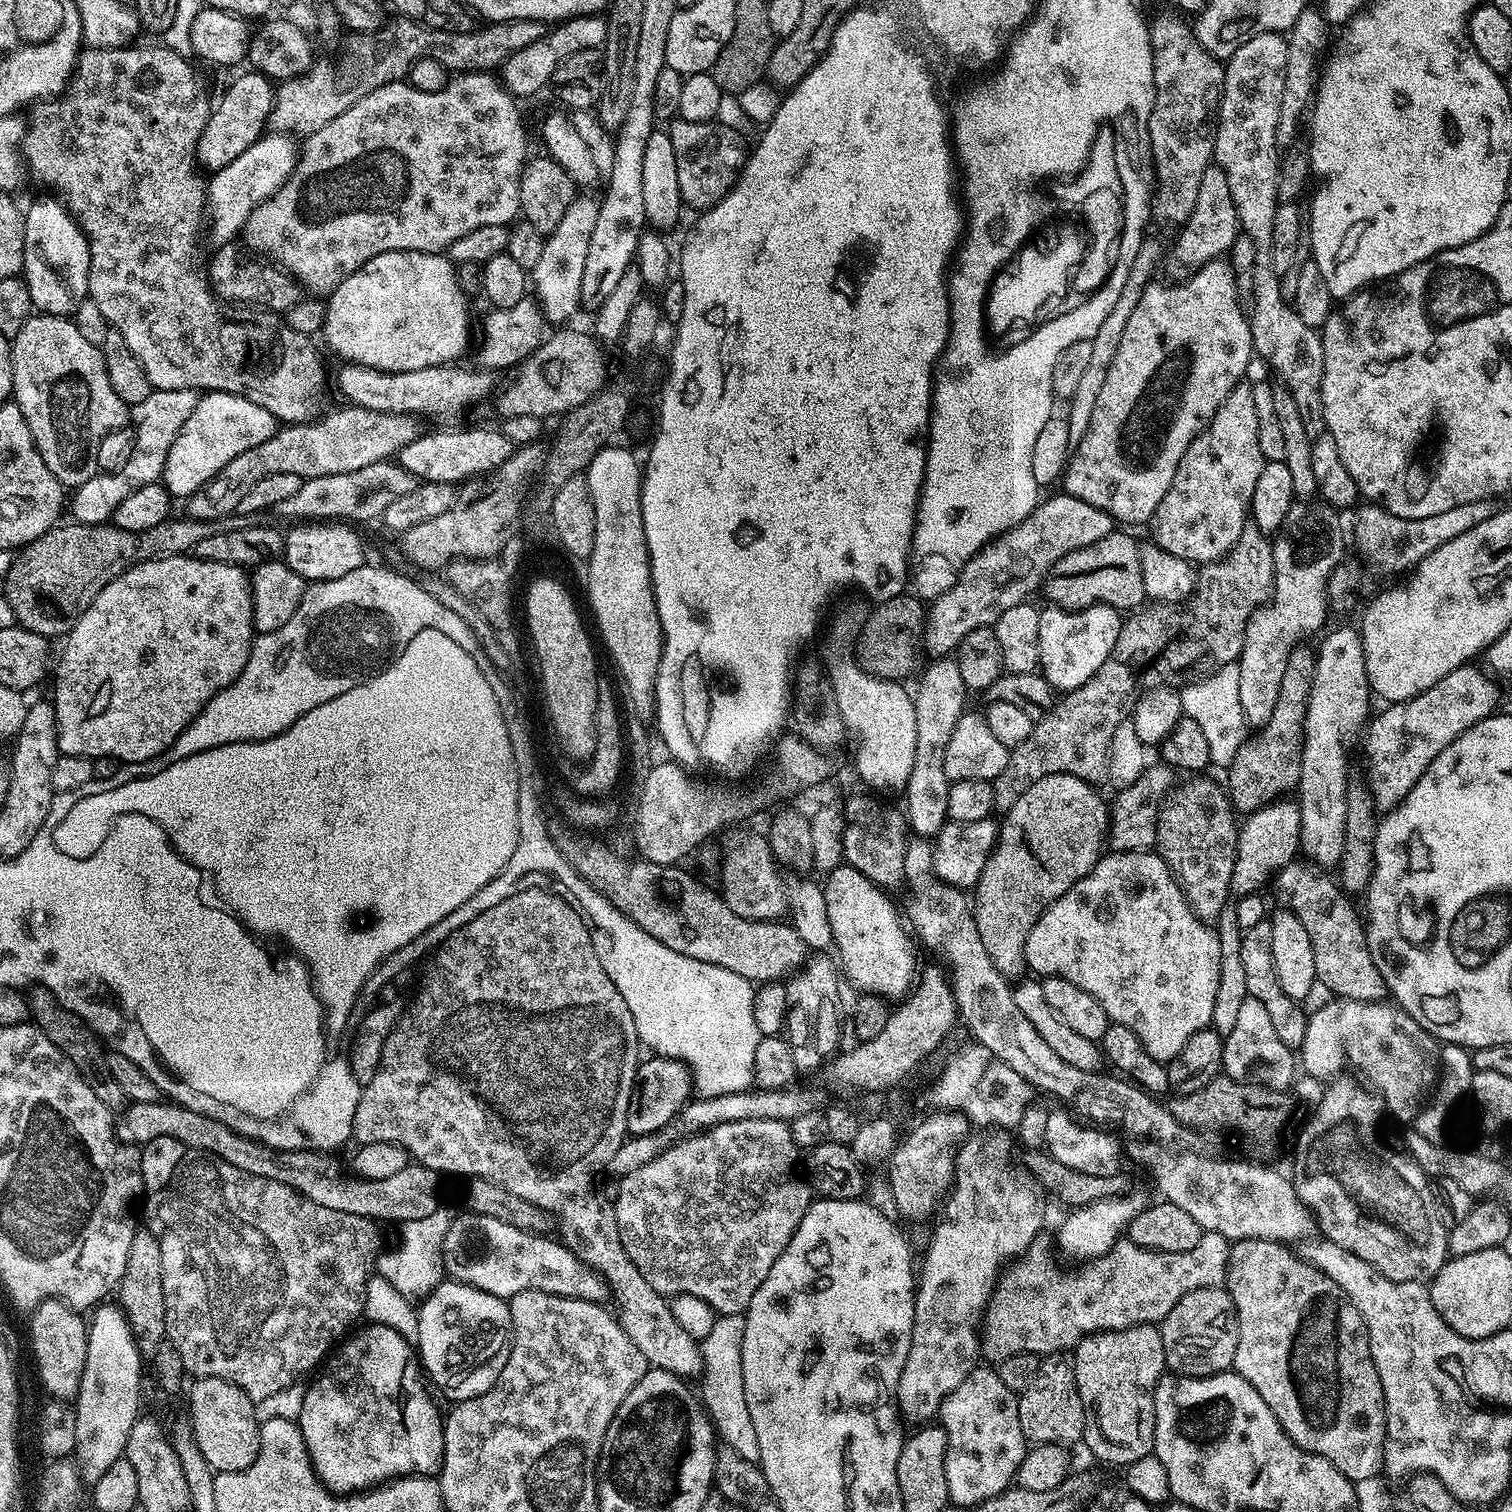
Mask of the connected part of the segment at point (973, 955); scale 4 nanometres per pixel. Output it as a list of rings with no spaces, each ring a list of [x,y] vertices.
[[[954,890],[928,910],[912,909],[910,922],[913,930],[926,947],[938,952],[948,962],[957,1013],[963,1024],[965,1022],[968,1026],[975,1043],[986,1046],[1033,1089],[1038,1088],[1062,1098],[1064,1102],[1072,1101],[1077,1093],[1088,1088],[1088,1084],[1096,1084],[1096,1080],[1104,1080],[1108,1074],[1079,1070],[1076,1066],[1063,1062],[1034,1030],[1033,1024],[1014,1003],[1013,987],[1009,979],[990,962],[974,927],[969,905],[968,908],[966,906],[965,896],[967,895],[963,891]]]

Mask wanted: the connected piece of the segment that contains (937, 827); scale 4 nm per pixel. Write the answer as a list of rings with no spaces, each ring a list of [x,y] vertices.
[[[936,658],[931,662],[933,664],[920,676],[920,685],[914,688],[917,745],[914,766],[906,789],[908,826],[920,838],[935,838],[948,820],[946,794],[950,782],[946,778],[946,746],[950,746],[954,726],[958,726],[958,718],[964,716],[966,711],[964,703],[970,699],[968,687],[962,682],[962,674],[958,670],[955,659]]]

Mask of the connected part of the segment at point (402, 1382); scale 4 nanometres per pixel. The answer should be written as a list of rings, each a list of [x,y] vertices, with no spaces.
[[[375,1322],[367,1326],[369,1328],[362,1329],[357,1336],[349,1335],[323,1361],[316,1384],[310,1385],[304,1392],[298,1415],[313,1468],[326,1487],[337,1494],[355,1494],[413,1474],[432,1476],[439,1473],[444,1462],[442,1412],[436,1409],[435,1402],[424,1389],[417,1349],[396,1330],[390,1330],[390,1326]]]

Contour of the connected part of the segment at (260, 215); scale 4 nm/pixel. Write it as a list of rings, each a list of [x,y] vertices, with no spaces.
[[[461,72],[453,75],[442,90],[434,94],[426,94],[422,90],[414,90],[407,82],[397,82],[378,86],[365,91],[359,100],[338,118],[326,122],[326,126],[311,133],[308,140],[298,152],[296,169],[288,177],[279,190],[269,200],[263,200],[252,211],[250,218],[242,229],[243,239],[247,245],[256,248],[273,248],[280,255],[279,263],[291,272],[309,293],[324,298],[336,289],[349,276],[354,274],[363,264],[370,262],[378,254],[387,252],[435,252],[443,253],[462,234],[470,234],[470,230],[478,230],[478,226],[511,225],[521,215],[520,211],[520,176],[529,159],[528,136],[524,133],[524,120],[520,117],[517,97],[504,86],[499,79],[495,80],[492,72]]]

